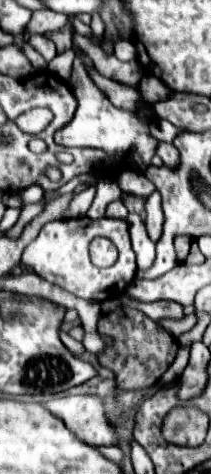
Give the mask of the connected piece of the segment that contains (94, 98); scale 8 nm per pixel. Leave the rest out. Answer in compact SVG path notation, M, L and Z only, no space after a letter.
M72 44L74 52L76 52L76 58L74 58L74 66L72 66L72 76L70 76L70 86L72 86L72 92L78 100L78 110L74 114L74 118L62 128L56 132L56 142L62 144L62 146L78 146L78 148L98 148L98 150L104 150L108 154L114 154L114 152L128 152L132 146L138 150L138 154L142 156L144 160L144 166L150 166L152 164L152 156L156 154L156 148L158 148L158 140L150 136L150 130L148 130L148 124L142 122L136 112L128 112L128 110L120 110L116 106L112 106L112 102L106 98L106 94L92 82L86 66L84 66L84 60L82 60L82 50Z

